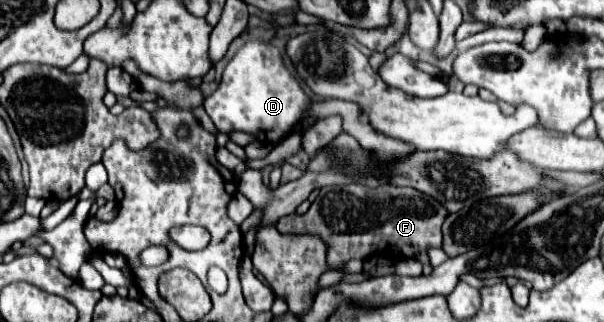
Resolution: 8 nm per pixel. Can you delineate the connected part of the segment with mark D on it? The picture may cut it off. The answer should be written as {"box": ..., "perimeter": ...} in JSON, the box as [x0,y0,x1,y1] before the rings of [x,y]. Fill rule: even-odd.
{"box":[204,41,310,143],"perimeter":[[[248,41],[234,55],[222,73],[220,87],[204,101],[204,109],[220,133],[256,133],[262,141],[268,143],[282,141],[286,133],[302,121],[304,109],[308,105],[310,97],[286,71],[278,49],[260,41]]]}

